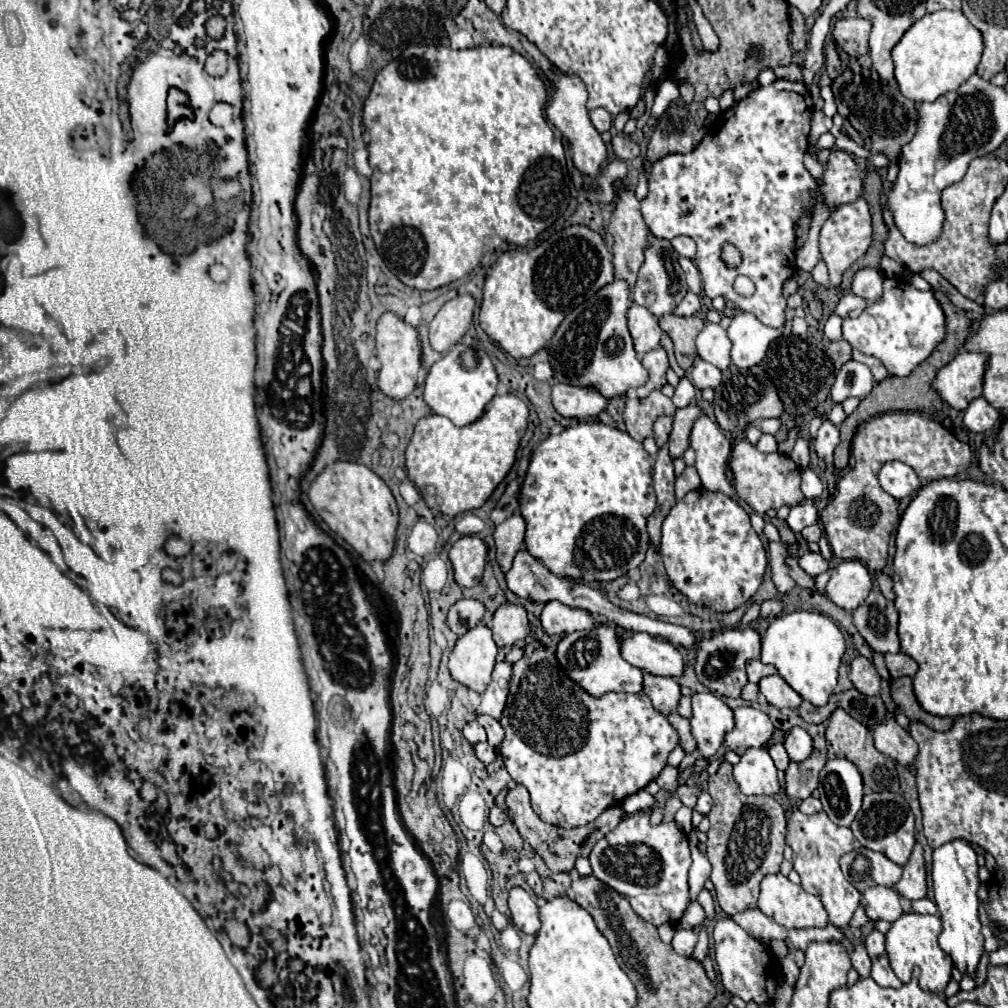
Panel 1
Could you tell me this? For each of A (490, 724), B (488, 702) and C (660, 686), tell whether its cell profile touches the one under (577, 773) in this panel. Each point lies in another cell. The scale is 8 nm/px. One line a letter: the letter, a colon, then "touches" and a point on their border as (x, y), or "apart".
A: touches (504, 733)
B: touches (507, 693)
C: touches (651, 702)

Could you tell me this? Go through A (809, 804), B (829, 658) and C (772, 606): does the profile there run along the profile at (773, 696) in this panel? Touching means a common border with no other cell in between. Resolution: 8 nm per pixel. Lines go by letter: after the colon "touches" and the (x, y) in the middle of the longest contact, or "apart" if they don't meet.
A: apart
B: touches (790, 686)
C: apart

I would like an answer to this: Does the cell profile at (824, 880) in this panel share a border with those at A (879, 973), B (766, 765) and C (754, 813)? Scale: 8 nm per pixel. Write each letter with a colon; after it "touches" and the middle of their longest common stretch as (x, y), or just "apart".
A: apart
B: apart
C: touches (786, 829)

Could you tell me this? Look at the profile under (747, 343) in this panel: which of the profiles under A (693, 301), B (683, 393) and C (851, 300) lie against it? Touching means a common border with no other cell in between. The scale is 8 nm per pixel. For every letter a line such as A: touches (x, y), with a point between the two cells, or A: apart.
A: apart
B: apart
C: apart

